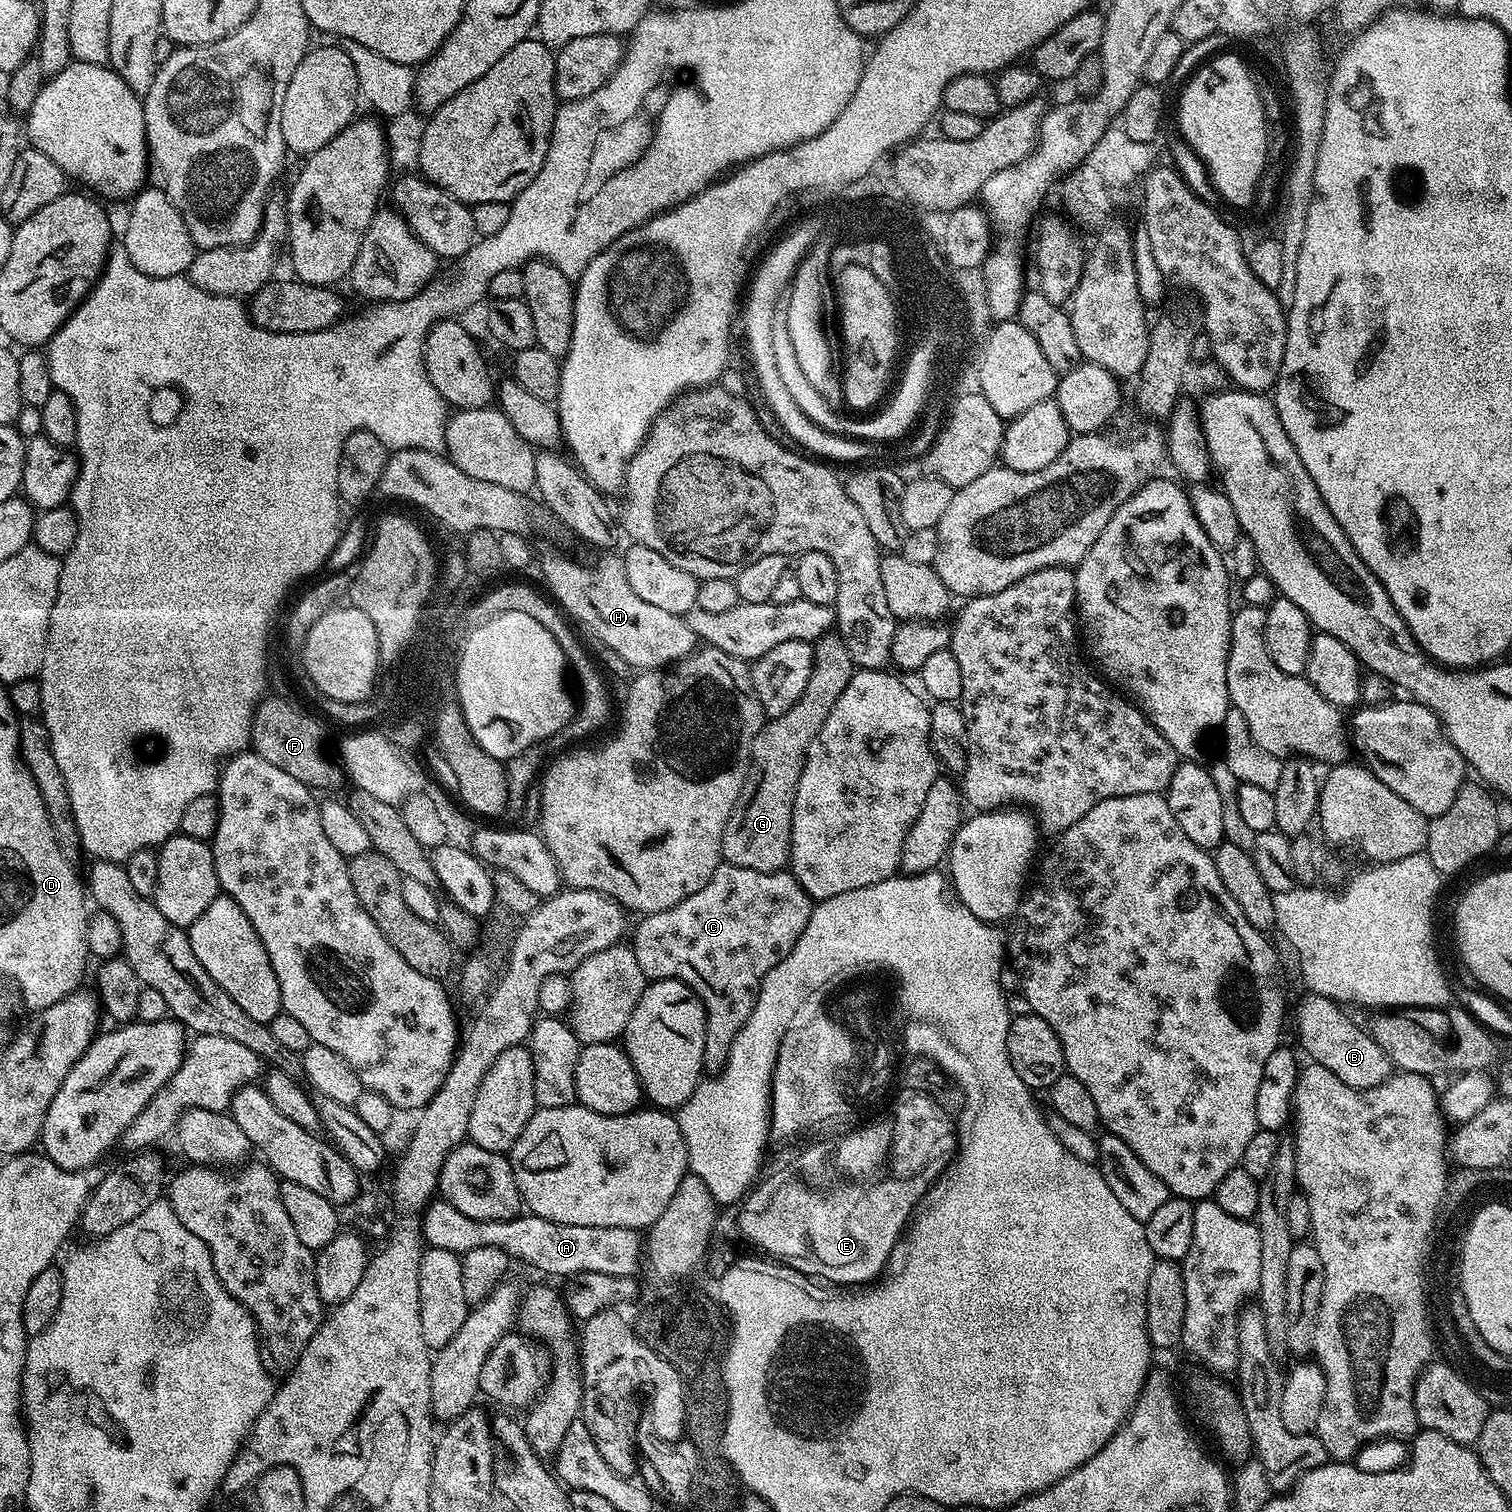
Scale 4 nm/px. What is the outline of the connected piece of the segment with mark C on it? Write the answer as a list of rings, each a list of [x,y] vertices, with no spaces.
[[[721,863],[720,867],[714,870],[714,874],[706,882],[706,886],[702,886],[702,890],[698,890],[698,894],[690,894],[690,898],[678,902],[678,906],[670,906],[670,910],[662,910],[658,914],[650,914],[641,919],[642,922],[637,926],[632,940],[630,936],[630,947],[634,950],[634,958],[638,958],[638,966],[642,966],[644,977],[649,981],[681,980],[686,986],[690,986],[692,993],[702,1002],[704,1017],[706,1018],[703,1056],[703,1071],[705,1073],[715,1074],[723,1068],[724,1062],[730,1054],[730,1046],[734,1042],[738,1030],[742,1030],[746,1018],[750,1018],[752,1007],[756,1001],[756,992],[760,988],[760,983],[764,981],[765,974],[770,970],[774,970],[774,966],[778,966],[778,962],[782,962],[782,958],[786,958],[786,954],[790,954],[794,942],[798,942],[802,930],[806,930],[806,922],[810,922],[810,914],[813,907],[814,901],[812,897],[806,894],[806,890],[802,890],[802,886],[797,882],[791,871],[759,872],[758,870],[746,870],[742,866]]]

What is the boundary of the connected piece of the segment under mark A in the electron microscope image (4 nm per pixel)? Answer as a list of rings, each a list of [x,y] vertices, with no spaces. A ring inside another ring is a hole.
[[[436,1198],[428,1204],[419,1217],[422,1240],[427,1247],[438,1250],[450,1250],[463,1254],[470,1250],[479,1250],[482,1246],[494,1246],[505,1252],[513,1261],[522,1260],[533,1264],[552,1276],[567,1278],[578,1273],[606,1273],[611,1276],[631,1276],[639,1271],[642,1262],[642,1238],[637,1229],[610,1226],[575,1226],[562,1222],[550,1222],[541,1216],[521,1214],[514,1220],[479,1220],[462,1214],[462,1210],[454,1210],[450,1202]]]

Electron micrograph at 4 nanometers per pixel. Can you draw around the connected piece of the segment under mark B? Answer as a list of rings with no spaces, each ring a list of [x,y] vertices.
[[[1305,995],[1305,1000],[1296,1008],[1296,1036],[1304,1047],[1307,1059],[1313,1064],[1326,1066],[1346,1086],[1373,1088],[1393,1075],[1394,1069],[1386,1050],[1374,1042],[1371,1031],[1359,1028],[1345,1009],[1328,996]]]

